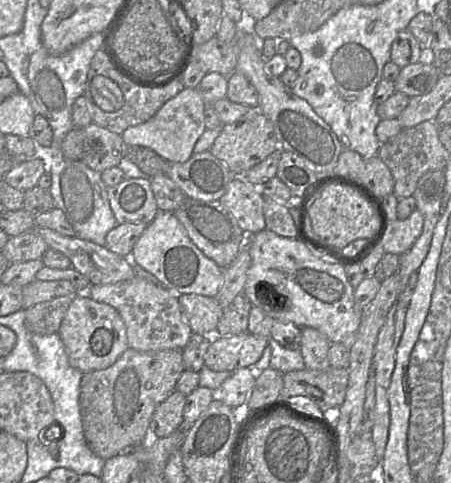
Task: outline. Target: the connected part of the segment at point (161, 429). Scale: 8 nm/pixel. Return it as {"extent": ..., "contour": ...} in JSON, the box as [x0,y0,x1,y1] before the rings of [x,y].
{"extent":[149,390,186,436],"contour":[[[176,390],[161,402],[151,417],[149,436],[168,436],[180,428],[184,423],[183,410],[185,402],[186,395]]]}

